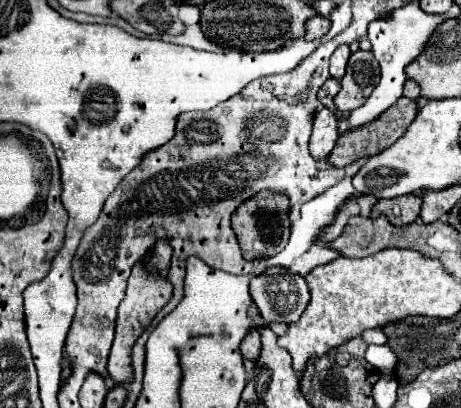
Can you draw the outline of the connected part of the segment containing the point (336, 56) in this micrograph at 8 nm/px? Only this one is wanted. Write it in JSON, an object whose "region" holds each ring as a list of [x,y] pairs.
{"region":[[[342,44],[342,46],[332,54],[332,60],[330,60],[330,74],[332,74],[332,78],[338,78],[338,80],[344,78],[348,58],[350,58],[350,48],[348,48],[346,44]]]}

